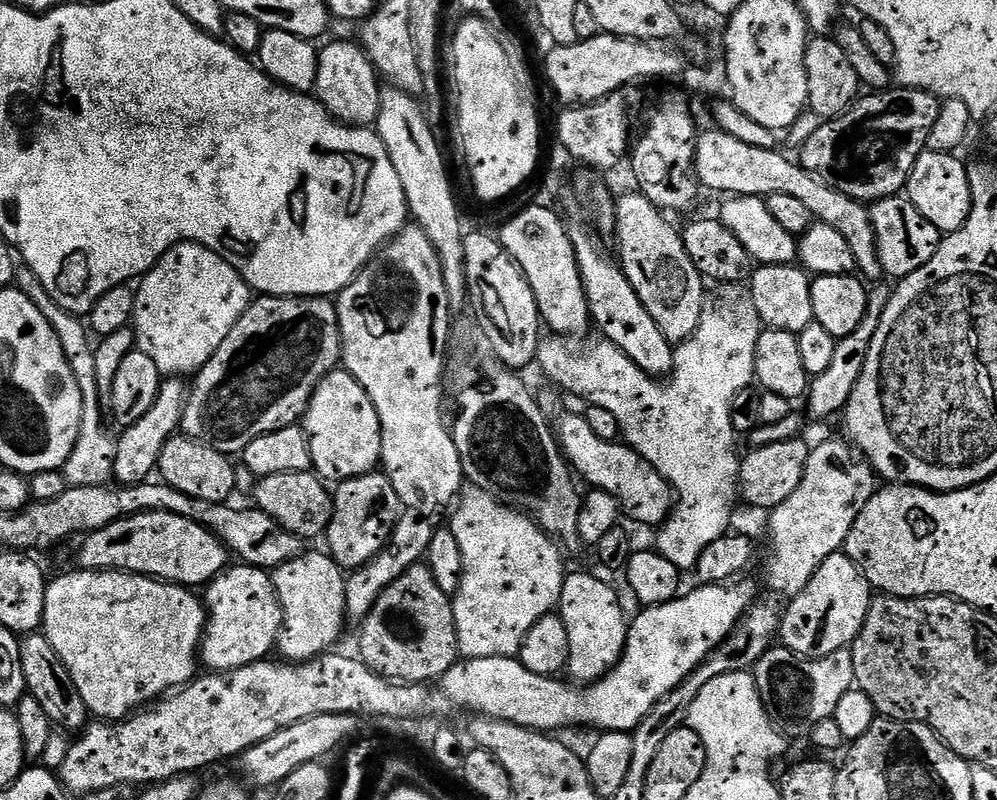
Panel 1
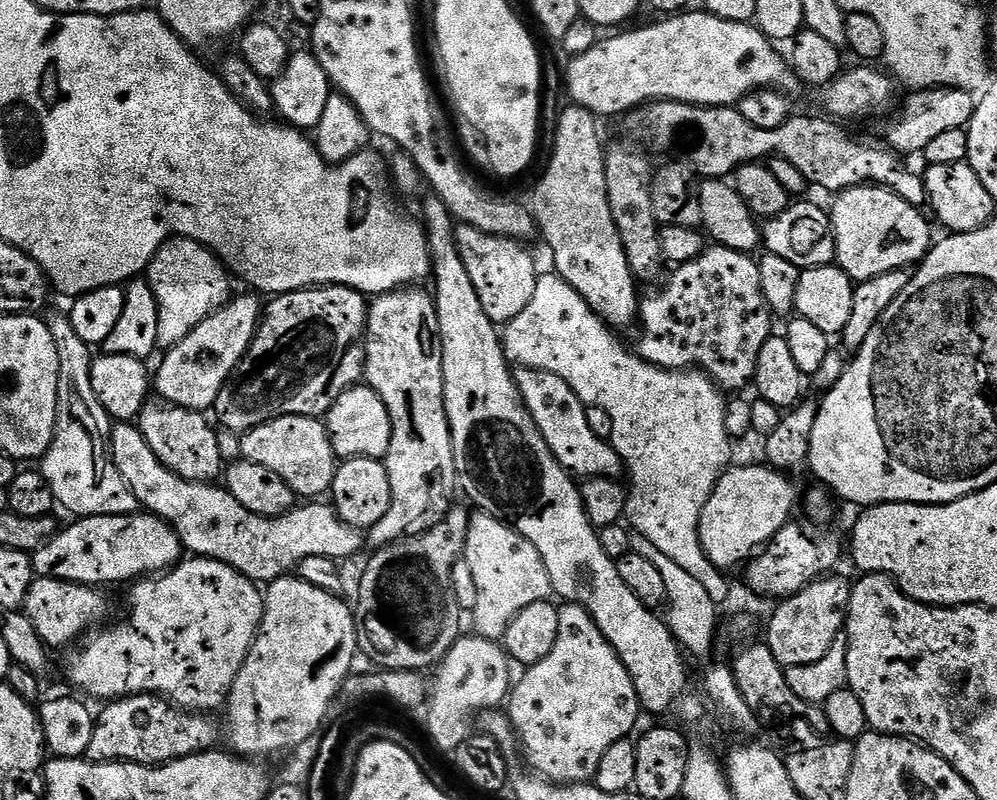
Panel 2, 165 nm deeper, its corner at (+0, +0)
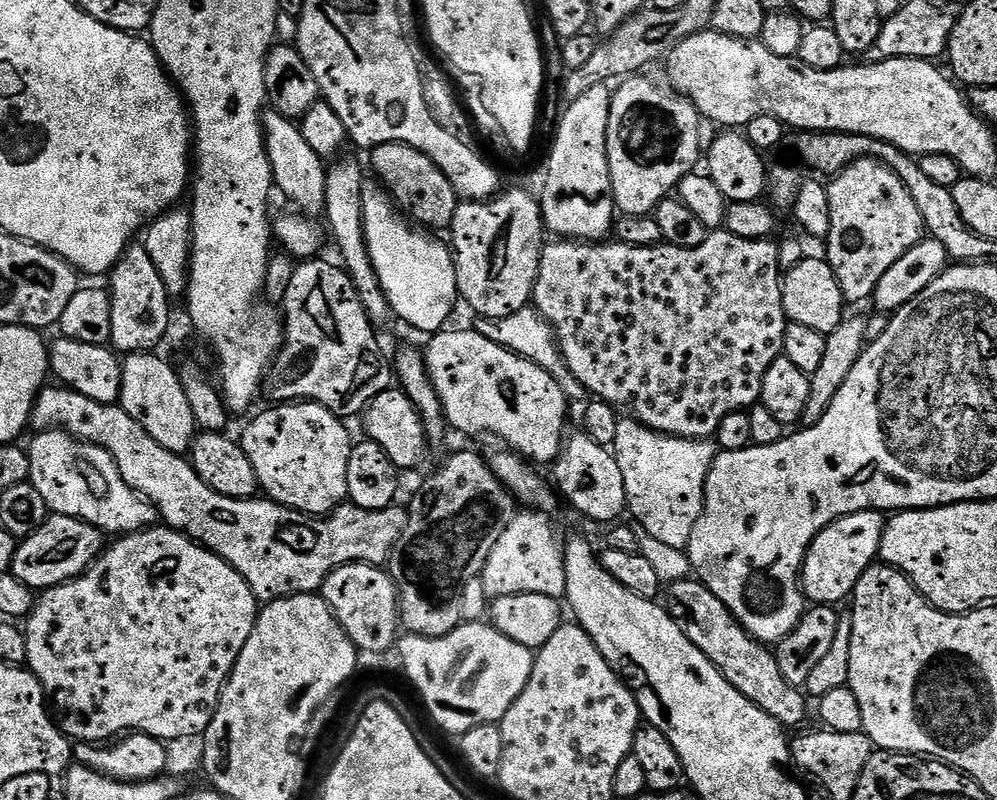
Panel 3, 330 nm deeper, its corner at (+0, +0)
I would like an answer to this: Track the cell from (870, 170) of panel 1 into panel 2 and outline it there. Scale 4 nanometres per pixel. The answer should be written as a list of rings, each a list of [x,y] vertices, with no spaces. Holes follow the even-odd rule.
[[[921,88],[913,91],[911,95],[900,109],[897,107],[891,113],[893,116],[884,124],[883,139],[887,147],[897,154],[922,154],[926,146],[930,146],[930,141],[938,138],[938,134],[943,134],[945,130],[967,129],[976,109],[977,97],[961,88]]]

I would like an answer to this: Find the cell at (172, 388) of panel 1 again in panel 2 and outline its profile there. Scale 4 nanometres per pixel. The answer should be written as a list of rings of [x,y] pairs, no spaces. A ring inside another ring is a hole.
[[[252,292],[245,293],[242,296],[233,295],[213,316],[194,326],[194,330],[190,330],[182,342],[163,353],[164,361],[160,369],[154,372],[154,392],[161,396],[159,399],[165,405],[203,413],[215,409],[222,386],[231,380],[232,373],[247,354],[260,326],[261,297]]]

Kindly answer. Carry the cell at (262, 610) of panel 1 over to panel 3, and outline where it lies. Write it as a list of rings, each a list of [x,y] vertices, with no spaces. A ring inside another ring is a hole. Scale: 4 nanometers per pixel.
[[[167,526],[152,527],[133,530],[121,535],[117,539],[120,540],[117,544],[109,543],[92,563],[92,567],[86,569],[75,580],[69,580],[67,584],[61,584],[58,588],[47,589],[41,595],[44,597],[41,600],[39,597],[35,601],[32,611],[26,617],[28,628],[23,629],[23,634],[27,667],[40,679],[44,695],[49,701],[56,700],[57,706],[62,711],[73,712],[76,715],[69,718],[67,731],[73,737],[76,735],[78,739],[89,740],[92,744],[98,743],[99,740],[108,740],[119,732],[144,733],[163,742],[207,732],[212,716],[220,705],[220,695],[224,692],[228,676],[240,656],[242,646],[246,646],[256,625],[258,601],[248,583],[242,578],[242,574],[234,571],[221,556],[188,539],[184,533],[175,532]]]

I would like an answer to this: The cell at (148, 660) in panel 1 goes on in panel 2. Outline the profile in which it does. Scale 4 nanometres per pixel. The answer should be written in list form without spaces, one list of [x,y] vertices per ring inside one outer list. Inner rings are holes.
[[[41,576],[33,579],[22,611],[30,618],[30,622],[34,622],[34,630],[38,630],[49,649],[56,650],[74,643],[80,635],[83,637],[89,630],[107,621],[104,619],[108,616],[108,600],[100,592],[103,591],[86,584]]]

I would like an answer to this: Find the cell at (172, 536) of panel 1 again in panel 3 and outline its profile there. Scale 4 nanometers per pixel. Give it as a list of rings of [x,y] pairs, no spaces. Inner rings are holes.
[[[52,514],[37,532],[23,537],[17,543],[11,575],[33,590],[58,588],[61,584],[67,584],[69,580],[75,580],[86,569],[92,567],[92,563],[105,547],[105,533],[93,524],[78,518]]]

